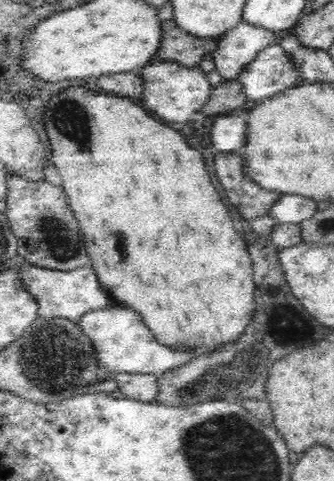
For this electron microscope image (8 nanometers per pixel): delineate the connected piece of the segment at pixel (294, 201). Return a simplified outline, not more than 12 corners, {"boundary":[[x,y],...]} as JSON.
{"boundary":[[283,194],[270,211],[281,222],[301,223],[318,213],[315,199]]}

